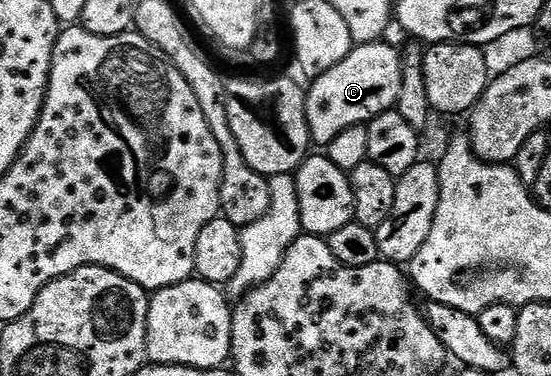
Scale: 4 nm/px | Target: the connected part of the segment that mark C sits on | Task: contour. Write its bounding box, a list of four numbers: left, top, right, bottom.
[304,41,402,145]

